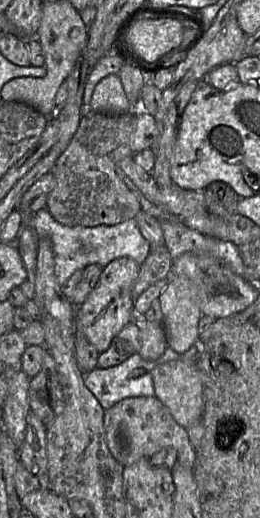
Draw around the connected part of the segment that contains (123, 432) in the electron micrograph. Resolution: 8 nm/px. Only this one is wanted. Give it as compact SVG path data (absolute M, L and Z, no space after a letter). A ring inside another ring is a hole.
M156 396L123 399L105 411L103 422L109 451L123 467L171 447L177 451L178 463L194 469L196 451L187 430L174 420L168 408Z

